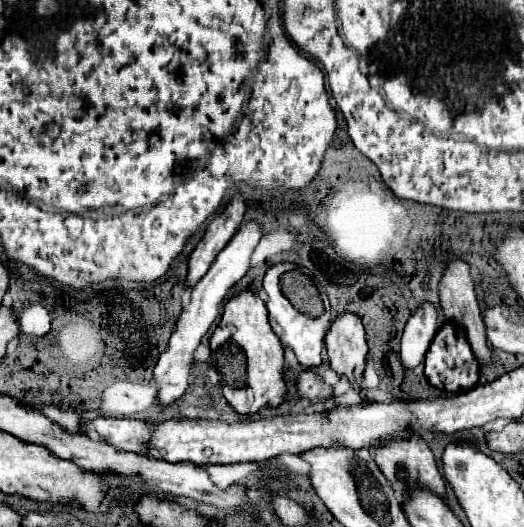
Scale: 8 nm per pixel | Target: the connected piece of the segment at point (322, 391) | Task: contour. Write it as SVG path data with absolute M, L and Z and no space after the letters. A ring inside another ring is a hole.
M308 369L308 371L302 373L302 377L298 379L296 387L298 387L298 393L302 397L312 399L312 401L318 401L320 399L320 403L328 401L328 397L332 395L332 387L326 385L312 369Z

